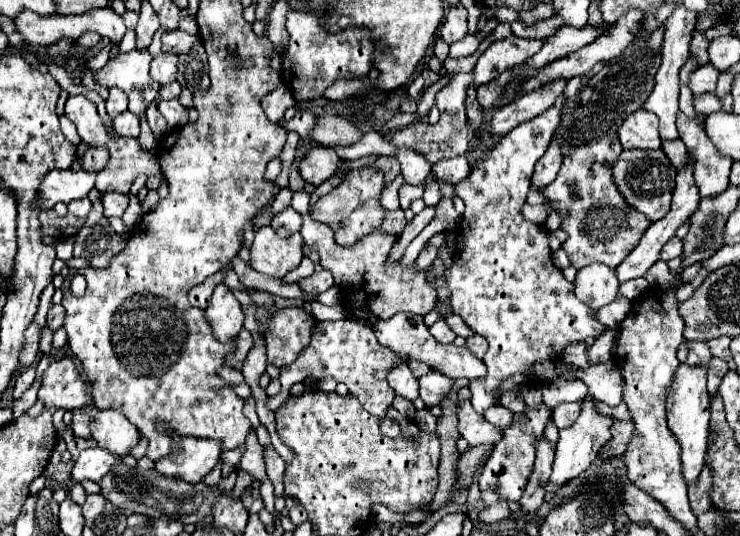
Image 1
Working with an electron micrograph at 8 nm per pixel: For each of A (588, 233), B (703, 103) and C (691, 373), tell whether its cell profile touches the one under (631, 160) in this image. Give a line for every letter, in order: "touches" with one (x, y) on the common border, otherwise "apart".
A: touches (621, 194)
B: apart
C: apart

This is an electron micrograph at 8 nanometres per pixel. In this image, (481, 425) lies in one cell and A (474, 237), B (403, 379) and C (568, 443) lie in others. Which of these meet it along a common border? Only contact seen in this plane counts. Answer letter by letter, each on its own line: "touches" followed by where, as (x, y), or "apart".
A: touches (474, 408)
B: apart
C: apart

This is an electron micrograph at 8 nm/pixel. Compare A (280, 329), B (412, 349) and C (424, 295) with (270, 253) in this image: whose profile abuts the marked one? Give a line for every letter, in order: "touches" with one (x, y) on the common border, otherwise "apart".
A: apart
B: apart
C: touches (303, 241)

